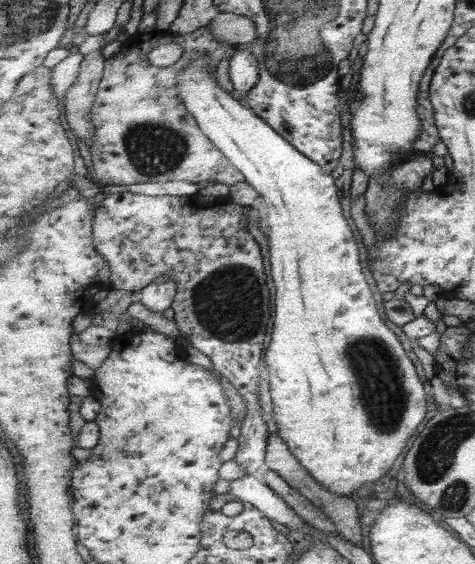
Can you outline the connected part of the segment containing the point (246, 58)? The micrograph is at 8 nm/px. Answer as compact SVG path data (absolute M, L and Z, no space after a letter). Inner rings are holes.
M238 50L229 58L229 79L233 84L234 91L241 95L247 95L261 76L258 58L249 50Z

